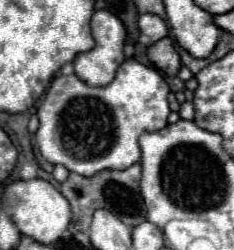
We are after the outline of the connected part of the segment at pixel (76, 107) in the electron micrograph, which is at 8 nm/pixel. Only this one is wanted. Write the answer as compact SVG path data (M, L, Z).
M124 61L114 81L104 87L90 87L76 75L56 75L38 107L38 149L48 163L64 165L82 177L92 177L102 169L128 169L140 161L140 133L168 125L168 93L164 77L138 61Z

